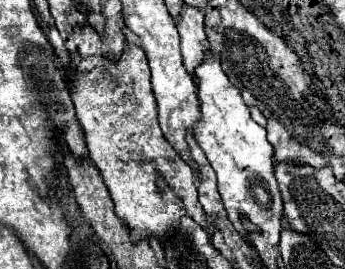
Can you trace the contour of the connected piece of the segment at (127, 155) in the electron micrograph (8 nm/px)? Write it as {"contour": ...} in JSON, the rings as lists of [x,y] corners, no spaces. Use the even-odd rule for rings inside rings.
{"contour":[[[90,25],[76,26],[70,36],[68,41],[72,41],[72,48],[77,48],[81,61],[80,65],[70,67],[70,75],[64,73],[66,87],[76,109],[76,119],[84,131],[88,155],[100,169],[116,213],[130,227],[132,239],[138,241],[150,235],[162,239],[166,231],[178,227],[182,215],[194,217],[212,237],[212,227],[198,203],[194,171],[170,147],[158,127],[150,69],[142,47],[126,41],[120,59],[112,61],[102,54],[102,38]],[[158,175],[166,177],[170,185],[164,193],[158,193]]]}

